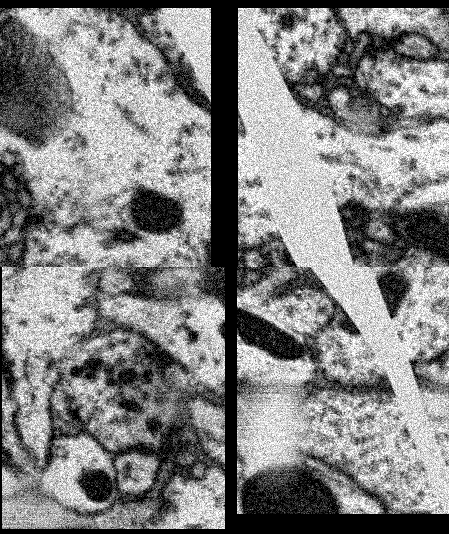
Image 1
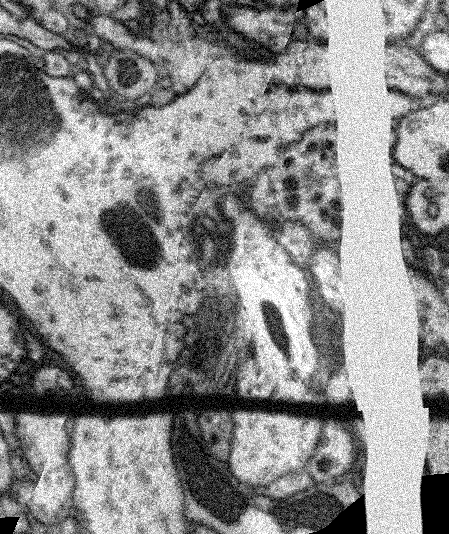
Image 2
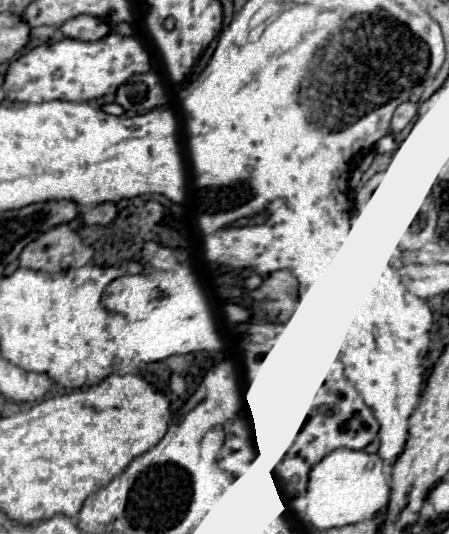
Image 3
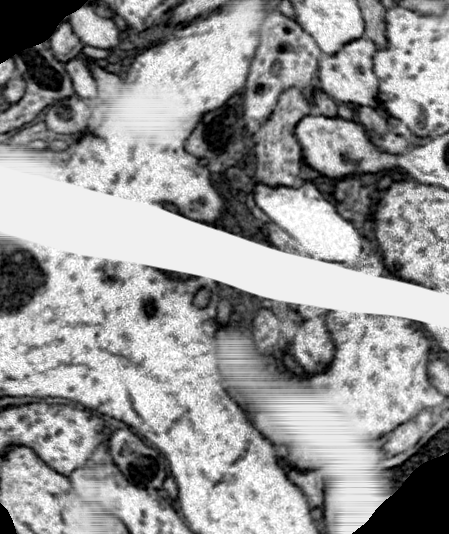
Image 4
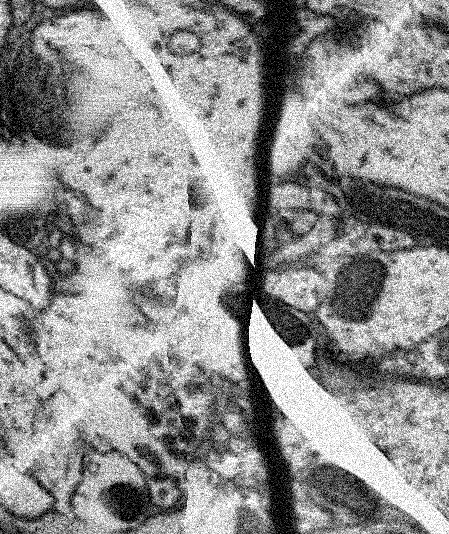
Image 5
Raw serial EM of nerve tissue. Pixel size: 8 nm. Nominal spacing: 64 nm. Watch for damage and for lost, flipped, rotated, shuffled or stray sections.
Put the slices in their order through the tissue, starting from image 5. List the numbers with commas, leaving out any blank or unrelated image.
5, 1, 2, 3, 4

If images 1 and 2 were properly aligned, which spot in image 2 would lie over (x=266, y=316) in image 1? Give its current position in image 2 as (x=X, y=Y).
(x=259, y=333)

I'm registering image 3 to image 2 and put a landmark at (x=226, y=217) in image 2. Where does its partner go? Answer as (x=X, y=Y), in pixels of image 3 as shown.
(x=258, y=296)

